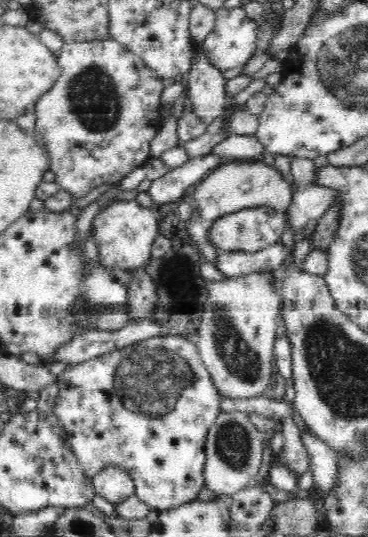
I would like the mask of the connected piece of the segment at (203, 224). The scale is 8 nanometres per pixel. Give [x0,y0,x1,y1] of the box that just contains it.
[183,161,292,264]

